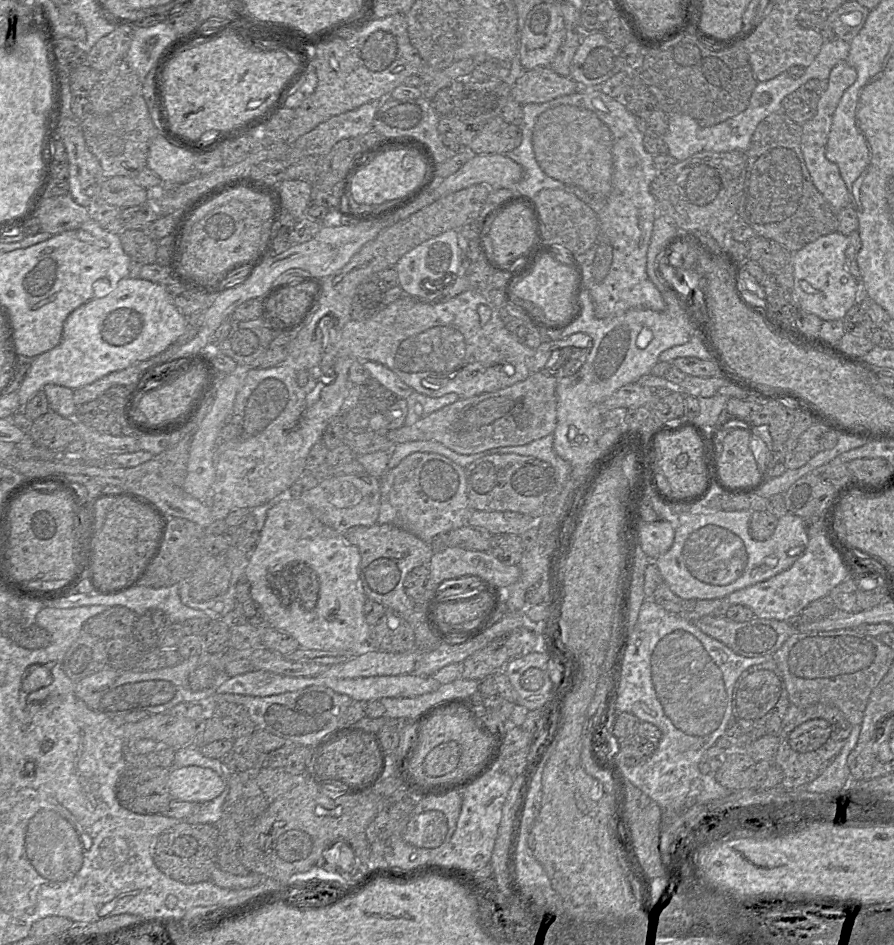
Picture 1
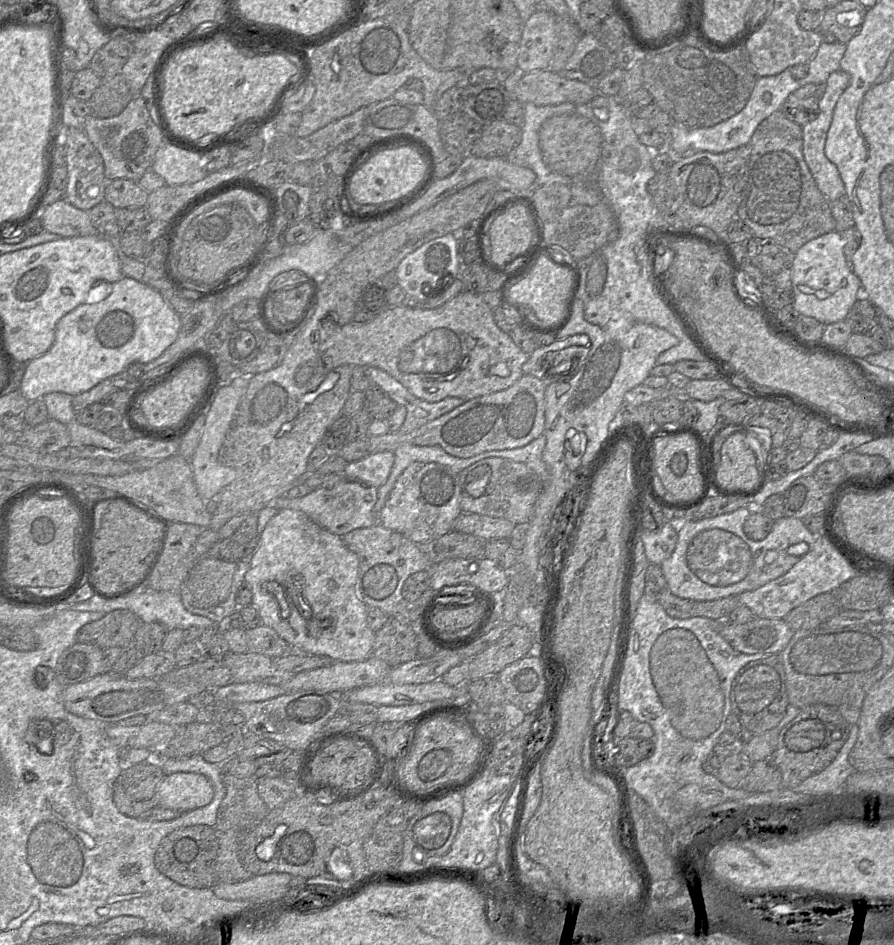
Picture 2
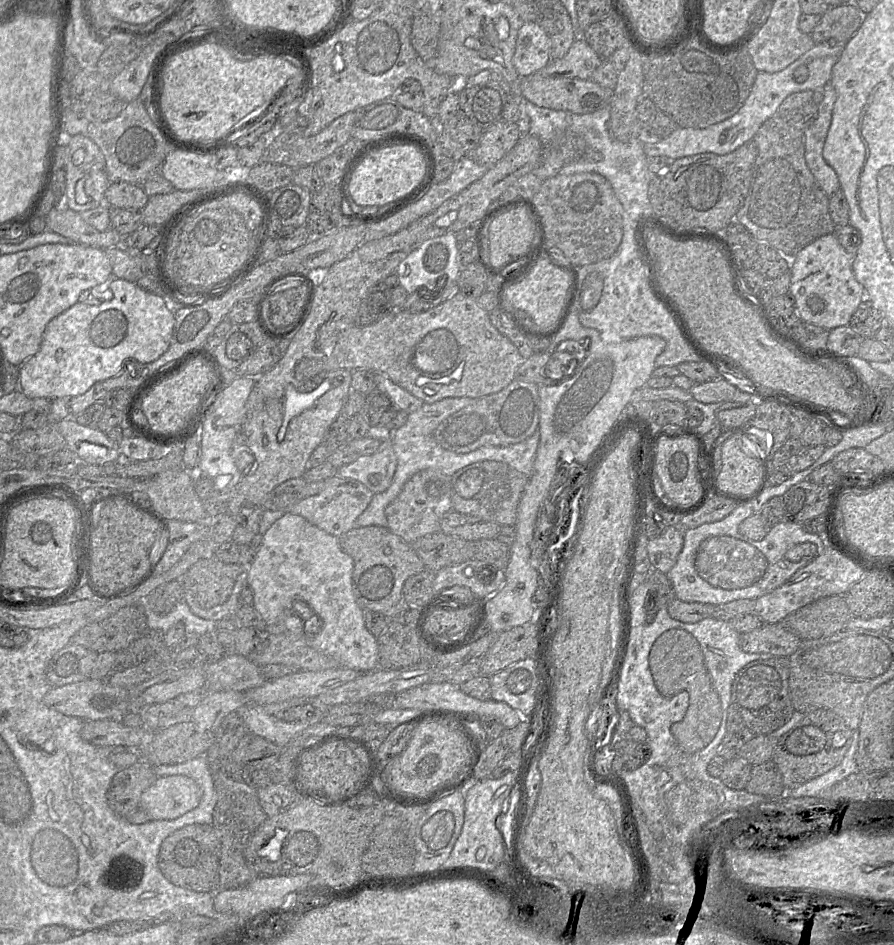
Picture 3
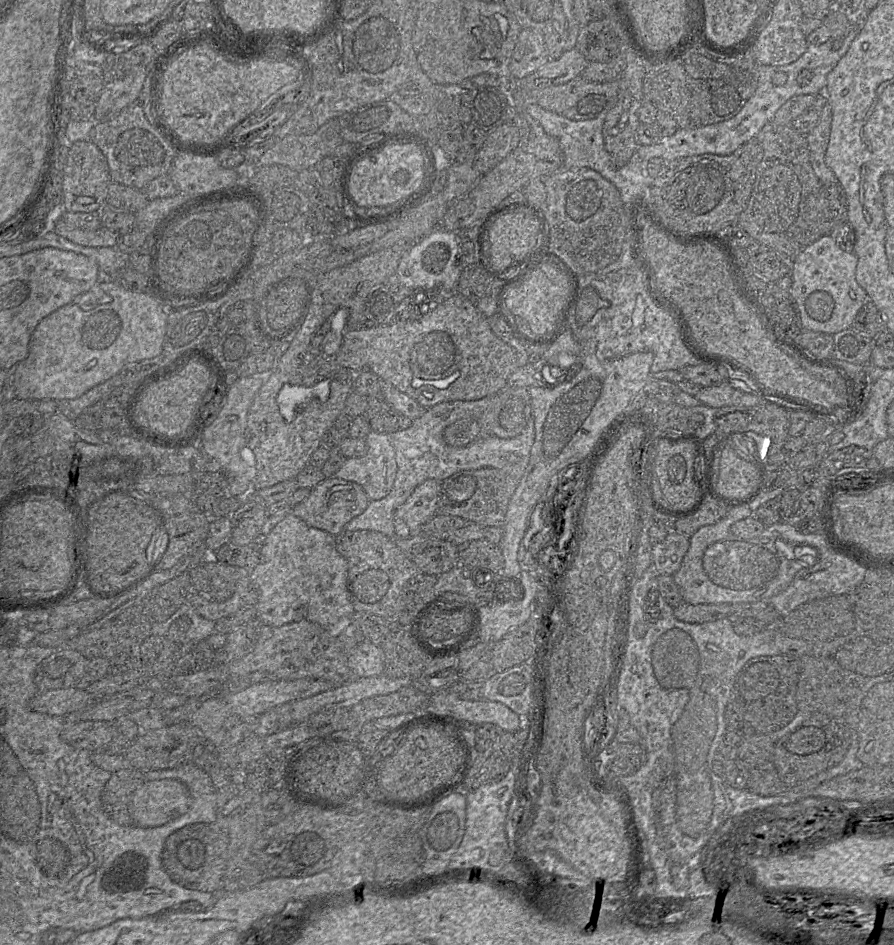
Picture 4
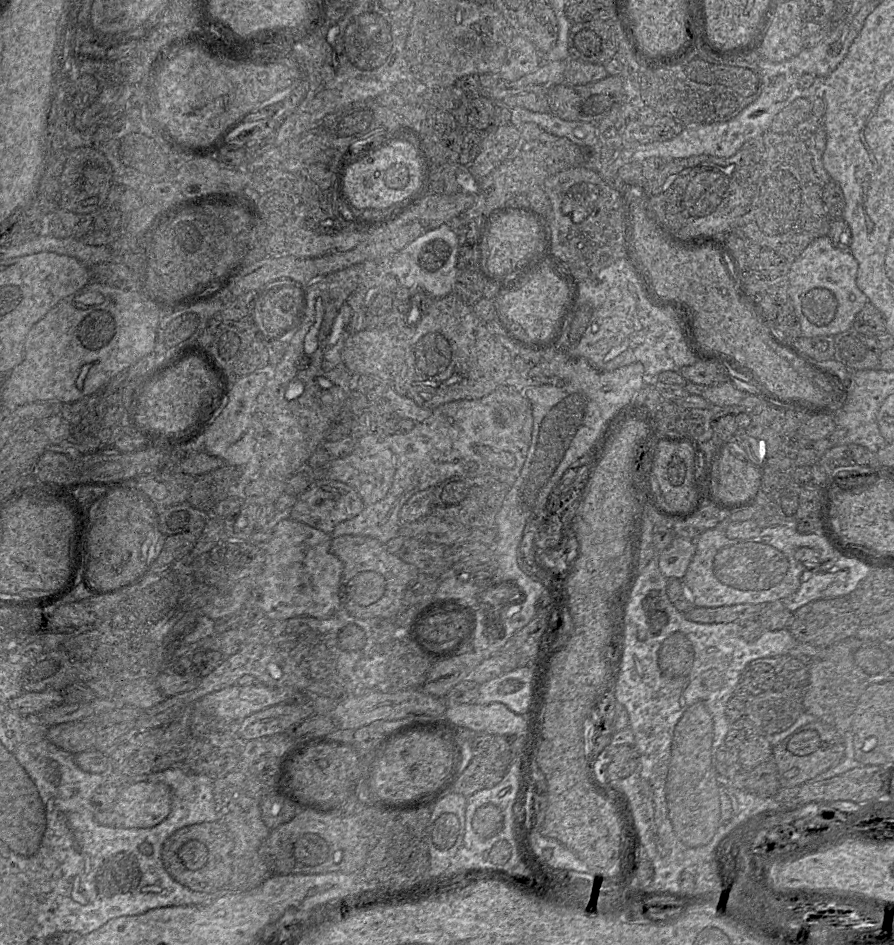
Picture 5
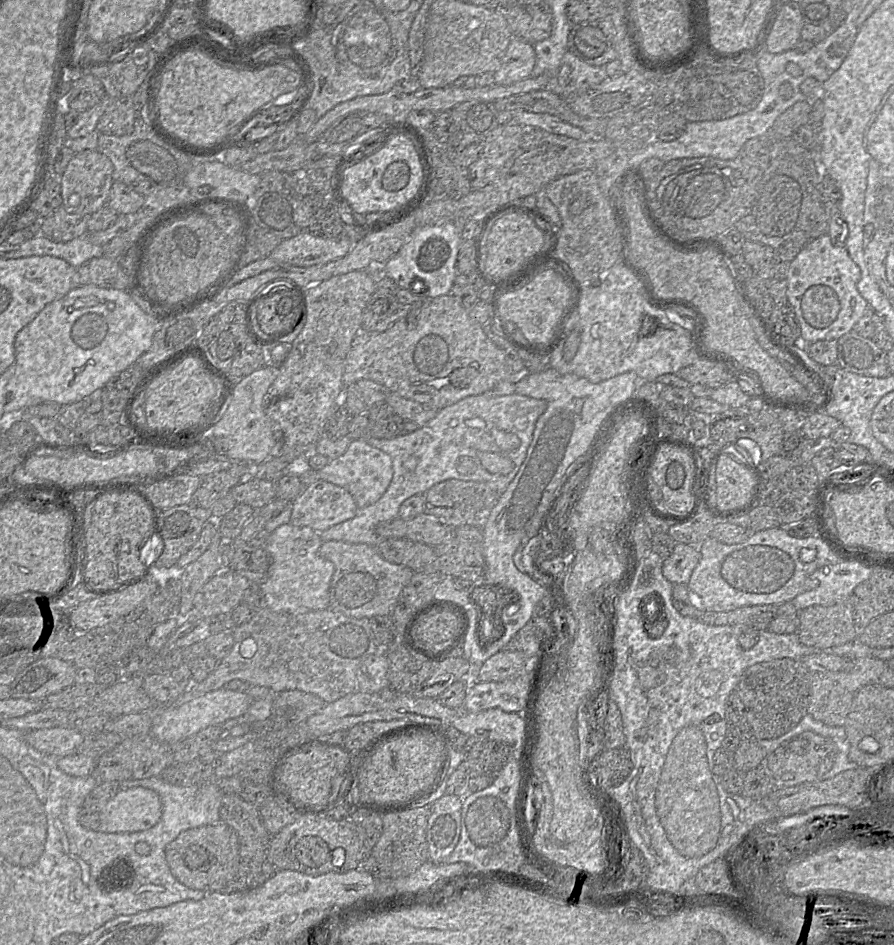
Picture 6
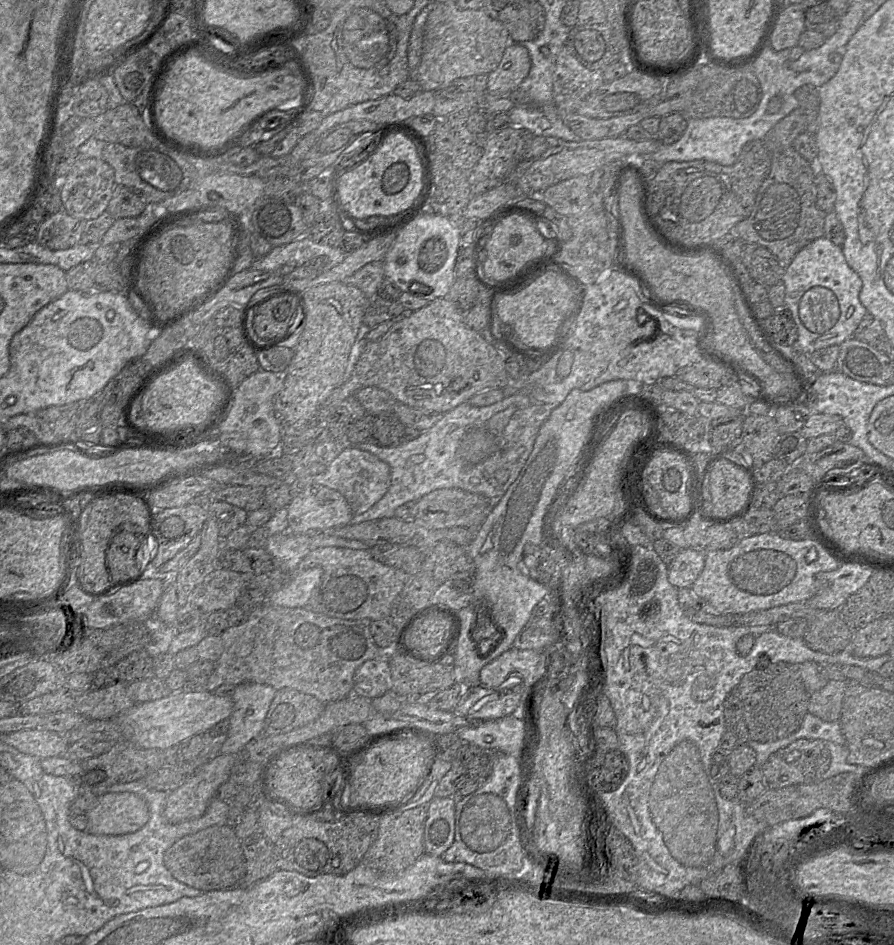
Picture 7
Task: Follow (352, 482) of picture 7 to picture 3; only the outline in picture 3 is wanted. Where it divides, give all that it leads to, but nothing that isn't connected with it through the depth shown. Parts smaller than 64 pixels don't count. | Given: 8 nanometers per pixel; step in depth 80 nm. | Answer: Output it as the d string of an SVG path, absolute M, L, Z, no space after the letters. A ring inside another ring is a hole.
M370 427L367 436L380 442L377 452L359 456L354 462L337 470L337 475L362 483L373 494L385 492L392 484L397 459L388 427Z

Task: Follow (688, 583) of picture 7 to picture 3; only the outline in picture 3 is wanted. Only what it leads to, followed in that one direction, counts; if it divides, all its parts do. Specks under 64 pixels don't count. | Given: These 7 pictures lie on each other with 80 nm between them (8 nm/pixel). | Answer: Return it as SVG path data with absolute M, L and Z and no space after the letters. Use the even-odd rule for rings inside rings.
M681 520L679 527L668 526L661 536L649 539L647 552L652 567L668 573L677 561L683 548L683 542Z

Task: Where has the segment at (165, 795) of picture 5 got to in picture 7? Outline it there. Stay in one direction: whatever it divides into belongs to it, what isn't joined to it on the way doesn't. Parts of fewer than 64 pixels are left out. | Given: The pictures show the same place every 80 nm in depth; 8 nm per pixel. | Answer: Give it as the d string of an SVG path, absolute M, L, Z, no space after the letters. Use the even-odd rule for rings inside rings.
M109 792L99 797L97 804L88 812L88 832L96 835L122 835L141 829L149 820L146 801L131 792Z

